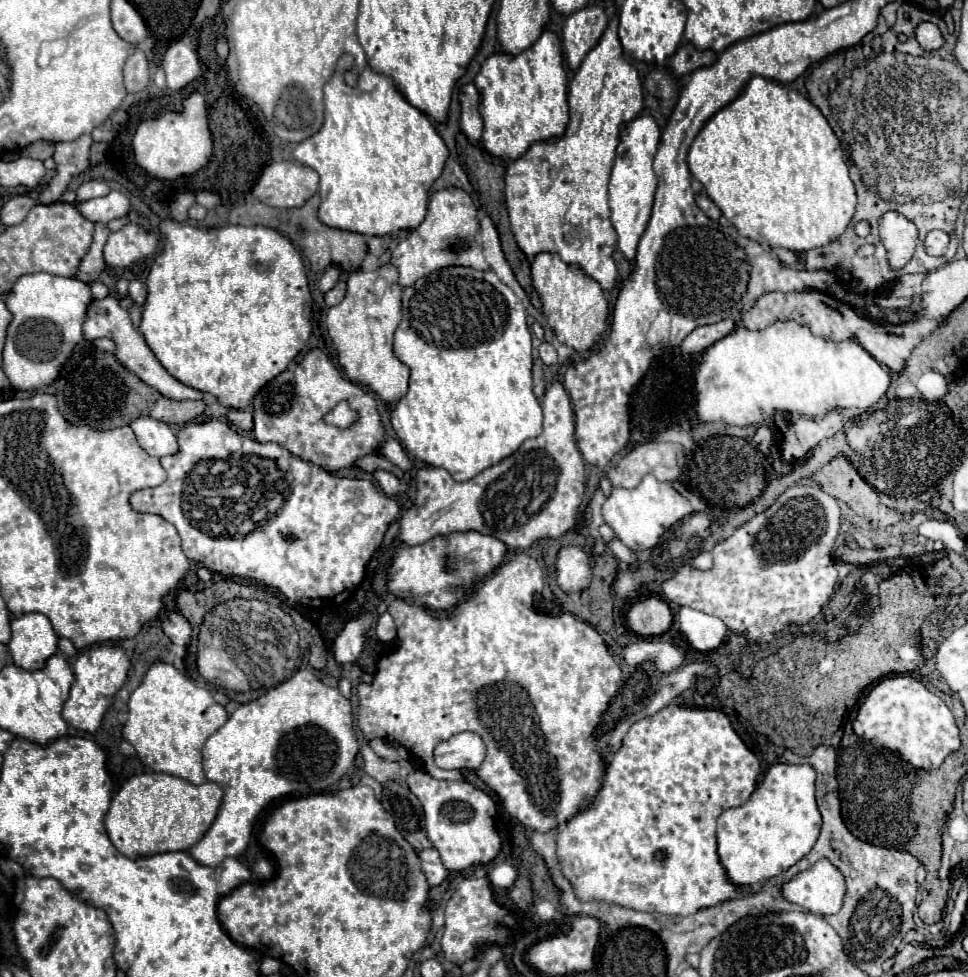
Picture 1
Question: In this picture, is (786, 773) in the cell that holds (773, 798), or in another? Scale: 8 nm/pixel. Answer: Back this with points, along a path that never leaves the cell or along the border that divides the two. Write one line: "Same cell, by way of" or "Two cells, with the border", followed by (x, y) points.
Same cell, by way of (774, 798)

